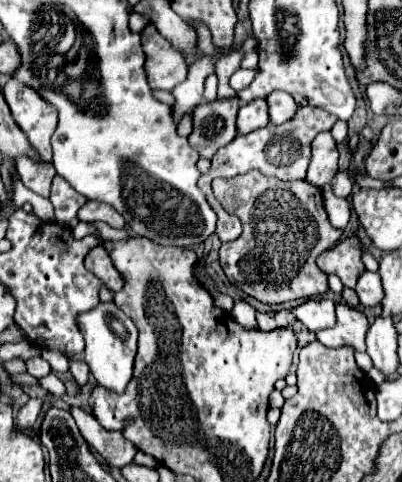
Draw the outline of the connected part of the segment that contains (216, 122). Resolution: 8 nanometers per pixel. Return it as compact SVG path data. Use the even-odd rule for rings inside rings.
M218 99L216 103L204 103L192 109L194 129L188 141L202 157L210 159L220 147L236 137L238 109L240 99Z

